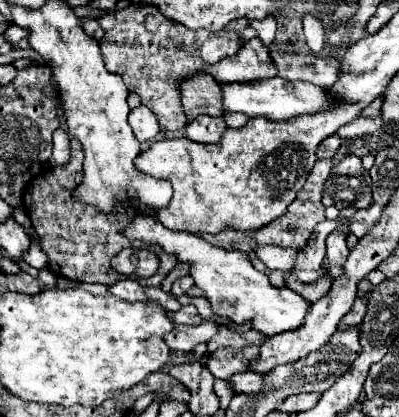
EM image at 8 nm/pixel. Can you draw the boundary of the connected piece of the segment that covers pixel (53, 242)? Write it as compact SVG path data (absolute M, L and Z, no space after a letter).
M70 140L70 162L54 168L46 168L40 176L36 176L24 190L24 206L26 212L40 236L40 246L46 252L48 268L56 276L64 276L68 280L78 282L100 282L100 284L114 284L116 280L124 278L122 274L110 268L112 256L116 256L124 248L142 248L146 244L132 242L120 236L120 228L128 222L126 216L104 216L94 208L82 206L80 202L72 200L72 188L78 184L80 168L82 168L82 148L78 140Z

